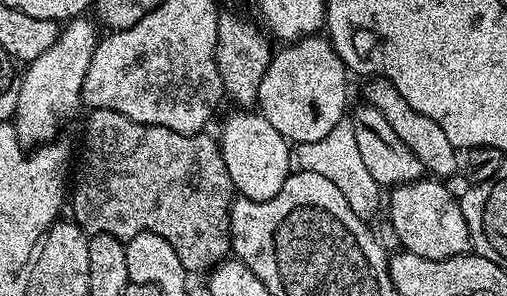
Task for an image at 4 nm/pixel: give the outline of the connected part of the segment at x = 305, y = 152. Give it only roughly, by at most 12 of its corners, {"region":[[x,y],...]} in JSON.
{"region":[[351,120],[297,144],[301,170],[321,173],[370,221],[382,189],[362,163]]}

